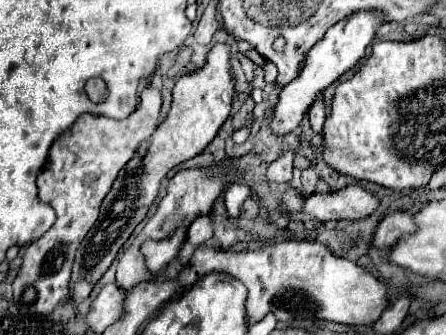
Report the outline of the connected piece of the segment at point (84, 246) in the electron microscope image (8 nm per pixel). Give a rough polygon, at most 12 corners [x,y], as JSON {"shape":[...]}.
{"shape":[[230,45],[180,77],[170,113],[120,171],[76,251],[80,303],[146,217],[200,155],[234,97]]}

